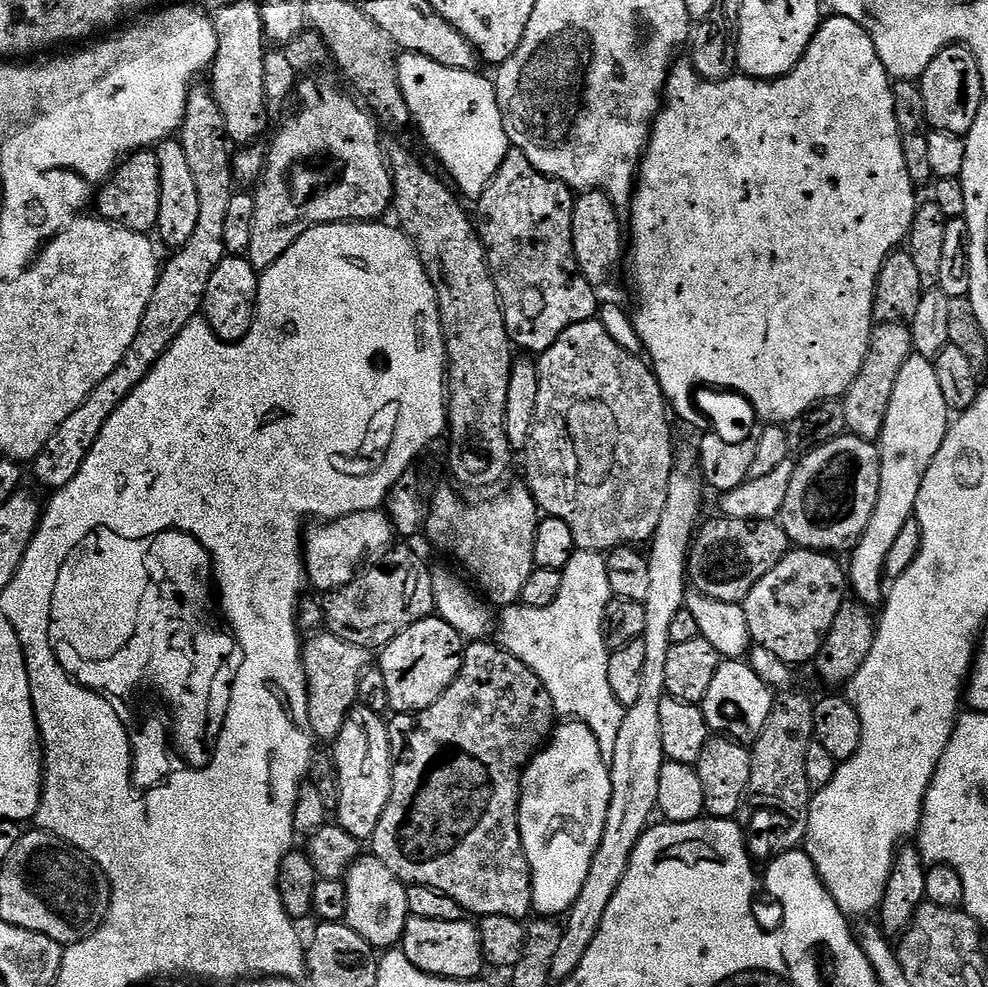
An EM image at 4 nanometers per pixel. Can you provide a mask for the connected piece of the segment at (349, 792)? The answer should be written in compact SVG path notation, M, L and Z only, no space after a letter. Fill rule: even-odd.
M363 706L350 710L346 726L334 742L334 771L338 785L338 823L361 842L371 841L374 830L388 805L392 789L392 743L381 713Z

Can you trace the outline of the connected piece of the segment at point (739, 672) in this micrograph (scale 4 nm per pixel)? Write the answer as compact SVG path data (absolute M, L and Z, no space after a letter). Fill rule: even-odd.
M740 658L721 659L718 674L714 674L702 705L709 733L727 734L745 746L755 745L757 735L772 713L773 699L773 689L753 670L751 663Z

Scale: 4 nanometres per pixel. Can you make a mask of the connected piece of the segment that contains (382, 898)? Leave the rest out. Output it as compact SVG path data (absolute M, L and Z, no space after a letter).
M362 854L343 879L346 886L346 923L377 950L392 950L404 939L408 911L408 888L376 856Z

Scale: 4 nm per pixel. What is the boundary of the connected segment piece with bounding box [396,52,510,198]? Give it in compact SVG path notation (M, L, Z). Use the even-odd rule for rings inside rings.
M400 52L396 69L402 94L406 98L406 106L410 110L415 127L420 127L429 150L444 163L445 170L452 175L451 183L465 197L480 197L488 189L488 183L498 174L510 147L500 107L496 101L495 83L489 77L487 80L486 77L480 76L479 71L450 70L450 66L438 66L438 62L413 52Z

